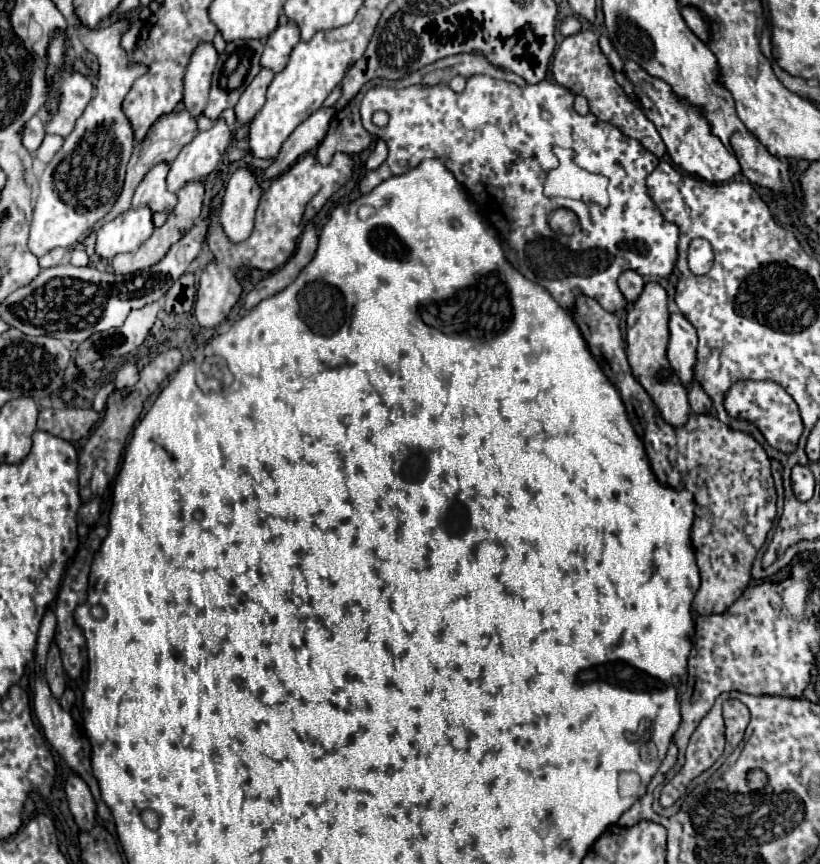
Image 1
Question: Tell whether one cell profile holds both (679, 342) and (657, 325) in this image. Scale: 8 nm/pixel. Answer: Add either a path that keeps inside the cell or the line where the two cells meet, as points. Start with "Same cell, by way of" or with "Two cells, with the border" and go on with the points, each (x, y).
Two cells, with the border (671, 314), (669, 317), (667, 357), (672, 368), (676, 371), (680, 382), (688, 390)

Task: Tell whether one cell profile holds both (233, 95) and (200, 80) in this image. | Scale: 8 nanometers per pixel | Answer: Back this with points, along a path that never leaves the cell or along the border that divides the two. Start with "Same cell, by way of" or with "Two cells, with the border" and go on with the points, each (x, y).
Two cells, with the border (203, 114), (209, 100), (211, 81), (213, 80), (213, 73), (215, 72)

